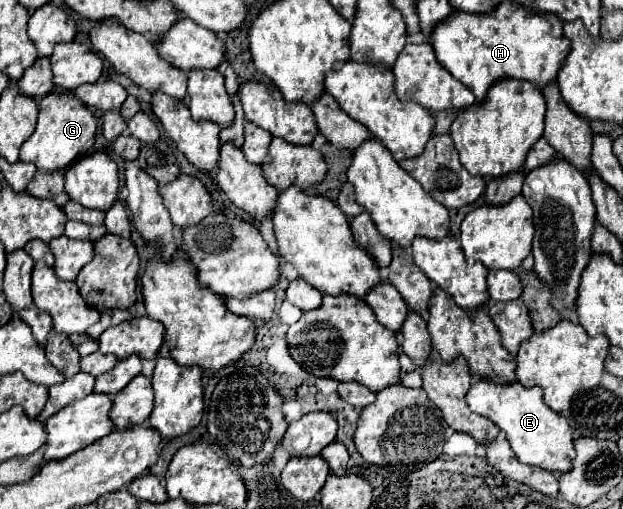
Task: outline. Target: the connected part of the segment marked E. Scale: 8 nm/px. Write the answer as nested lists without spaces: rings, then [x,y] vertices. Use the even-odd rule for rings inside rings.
[[[477,378],[467,392],[467,404],[475,414],[489,418],[501,428],[501,432],[505,432],[519,462],[549,470],[553,474],[565,474],[573,468],[575,436],[571,432],[571,426],[567,424],[567,420],[563,420],[563,416],[559,416],[543,402],[543,390],[539,386],[525,388],[517,382],[499,386]]]

